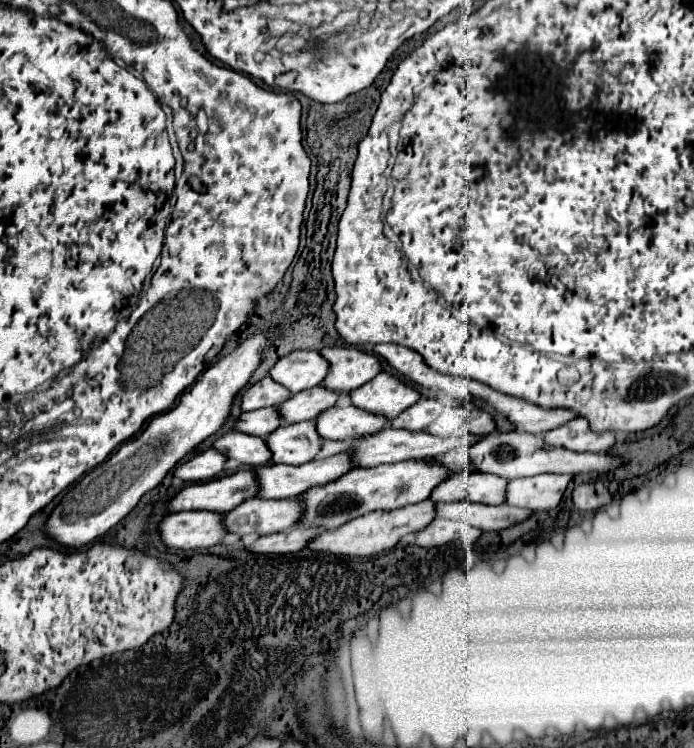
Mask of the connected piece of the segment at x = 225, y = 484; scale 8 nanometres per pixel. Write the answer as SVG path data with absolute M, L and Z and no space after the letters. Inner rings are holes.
M236 471L198 485L186 485L166 503L166 513L176 511L212 511L226 513L242 501L254 497L256 479L254 471Z

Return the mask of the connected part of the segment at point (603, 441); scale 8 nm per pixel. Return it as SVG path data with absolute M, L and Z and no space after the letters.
M576 417L568 421L568 425L560 425L558 429L546 431L542 435L546 445L564 447L570 451L588 451L588 453L604 453L608 451L616 435L614 433L594 433L588 427L588 421L582 417Z

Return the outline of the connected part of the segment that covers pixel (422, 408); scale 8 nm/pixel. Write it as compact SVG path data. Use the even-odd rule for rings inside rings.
M420 399L414 407L408 407L406 411L402 411L392 421L392 427L394 429L420 431L420 429L424 429L428 423L432 423L442 413L442 407L444 407L444 403L440 403L436 399Z

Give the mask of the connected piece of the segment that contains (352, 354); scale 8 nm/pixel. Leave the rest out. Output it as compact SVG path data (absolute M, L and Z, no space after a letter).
M324 347L320 349L320 355L330 363L322 387L334 389L334 393L350 393L382 371L374 355L352 347Z

